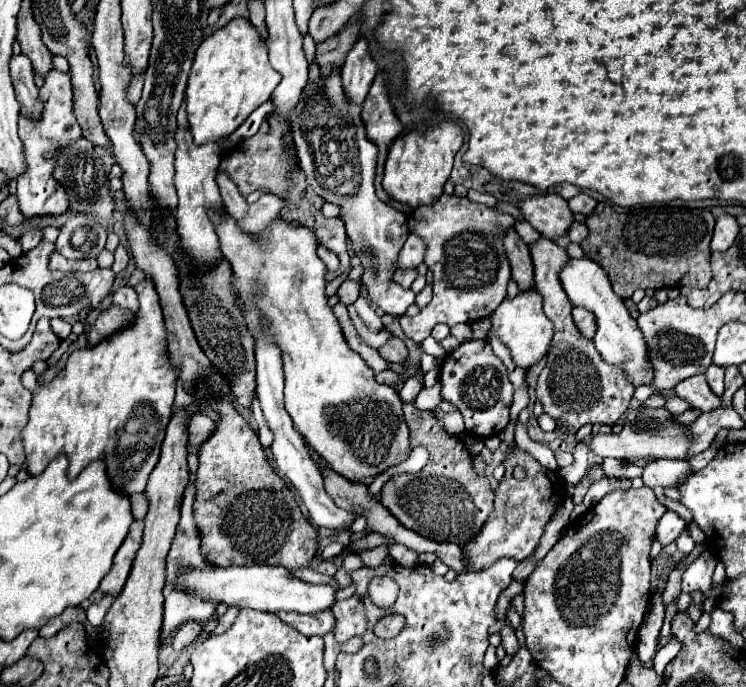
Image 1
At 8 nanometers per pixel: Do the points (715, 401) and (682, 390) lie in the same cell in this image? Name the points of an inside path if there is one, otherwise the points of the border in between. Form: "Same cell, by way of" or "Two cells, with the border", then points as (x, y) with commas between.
Same cell, by way of (708, 403)

